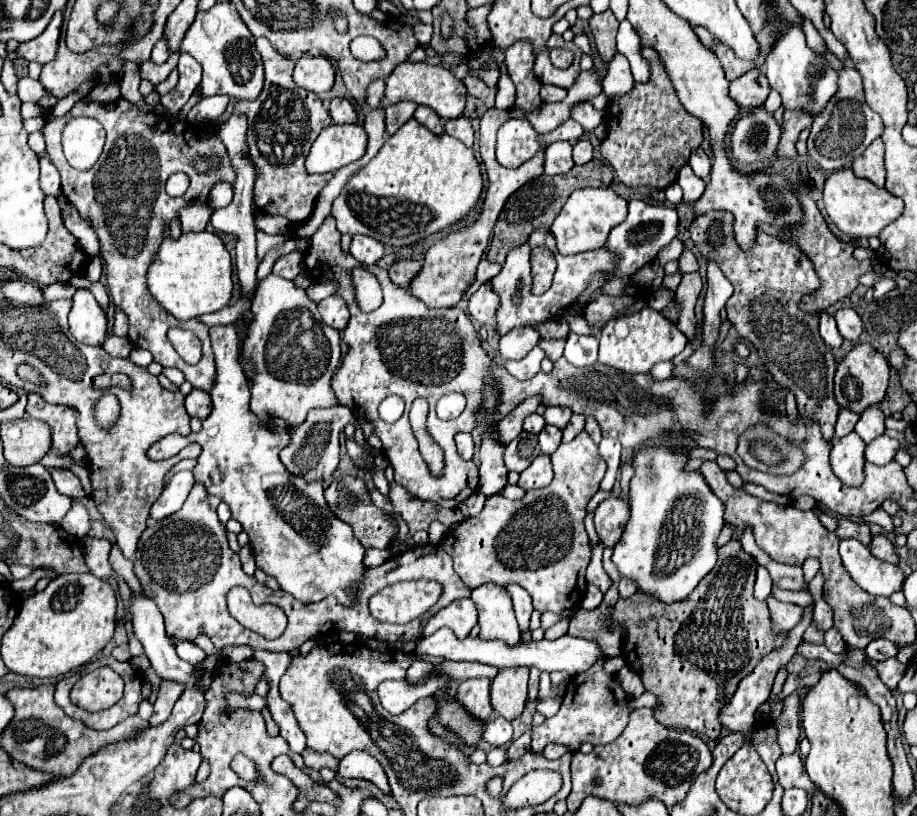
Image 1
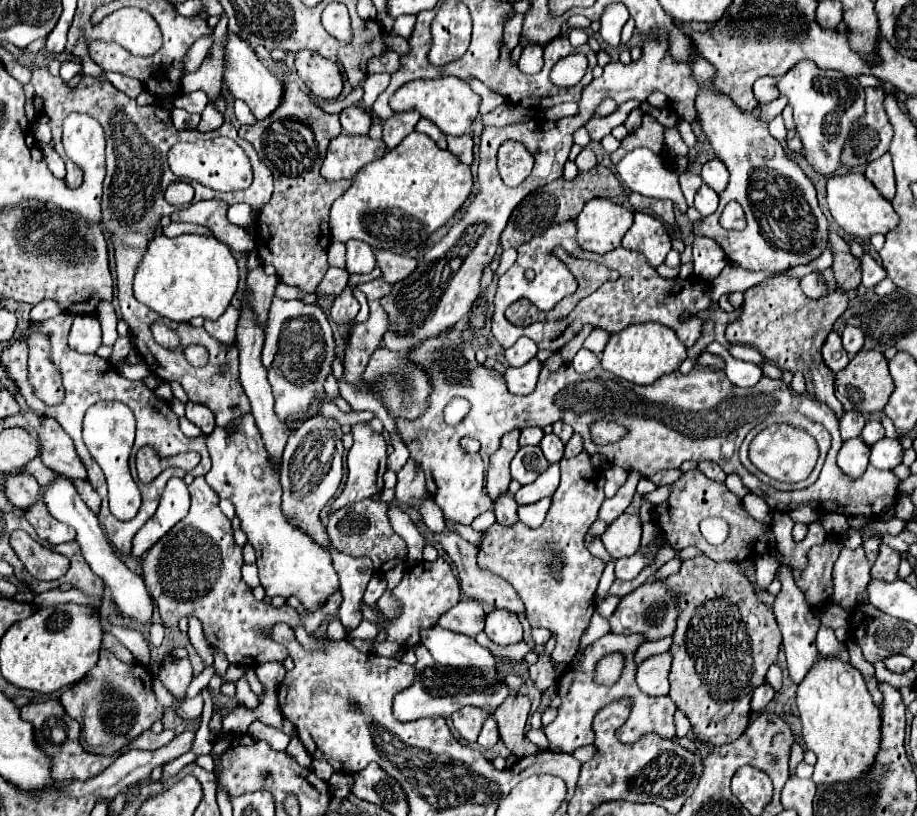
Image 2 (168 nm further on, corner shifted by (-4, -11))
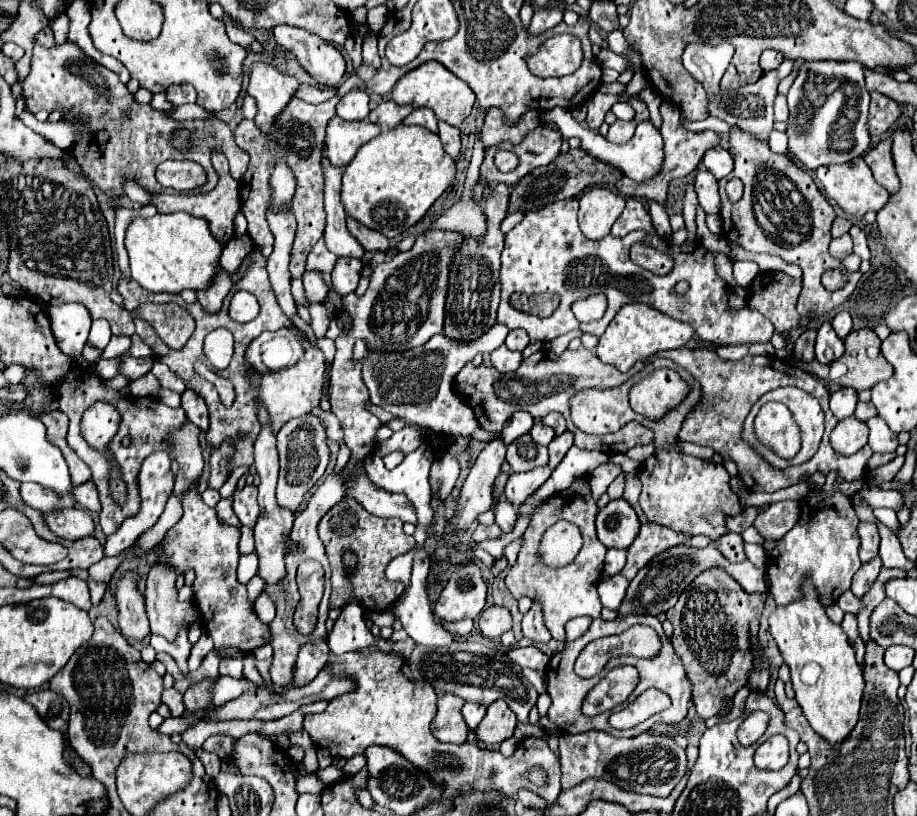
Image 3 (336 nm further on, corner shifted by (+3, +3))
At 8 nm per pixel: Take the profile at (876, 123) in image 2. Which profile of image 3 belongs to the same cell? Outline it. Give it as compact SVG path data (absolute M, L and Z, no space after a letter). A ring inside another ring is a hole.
M871 93L871 115L869 115L869 125L871 125L871 135L879 137L887 133L901 117L901 107L897 101L881 95L881 93Z

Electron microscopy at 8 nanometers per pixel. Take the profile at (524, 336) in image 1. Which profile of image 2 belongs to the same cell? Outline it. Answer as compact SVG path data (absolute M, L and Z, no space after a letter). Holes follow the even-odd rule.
M520 337L510 349L506 349L506 359L510 367L520 367L530 359L534 359L536 353L538 353L536 343L532 343L532 339L528 337Z

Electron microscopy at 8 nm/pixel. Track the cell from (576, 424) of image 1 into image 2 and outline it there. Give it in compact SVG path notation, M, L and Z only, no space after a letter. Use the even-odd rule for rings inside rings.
M572 435L572 439L566 443L566 451L564 451L564 457L574 457L582 451L582 437L580 435Z

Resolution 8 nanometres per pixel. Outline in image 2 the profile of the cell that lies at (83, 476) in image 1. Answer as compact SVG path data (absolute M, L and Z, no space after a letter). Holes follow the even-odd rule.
M39 455L38 457L35 457L30 463L28 463L28 465L26 465L26 467L24 467L24 469L22 469L22 471L15 474L30 474L35 477L40 486L48 486L53 482L56 474L46 467L39 457Z

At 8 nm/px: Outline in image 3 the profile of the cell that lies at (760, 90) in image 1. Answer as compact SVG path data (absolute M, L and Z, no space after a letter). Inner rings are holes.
M767 49L767 51L763 51L763 55L761 55L761 69L763 69L763 71L777 69L777 65L781 65L781 61L783 61L783 55L781 55L779 51Z

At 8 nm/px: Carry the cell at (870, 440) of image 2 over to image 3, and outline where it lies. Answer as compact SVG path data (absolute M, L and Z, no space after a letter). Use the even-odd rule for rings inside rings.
M859 401L859 403L857 403L857 409L855 409L855 417L857 417L857 419L867 421L867 419L871 419L871 417L875 417L875 415L877 415L877 411L875 411L873 403L869 403L869 401Z

